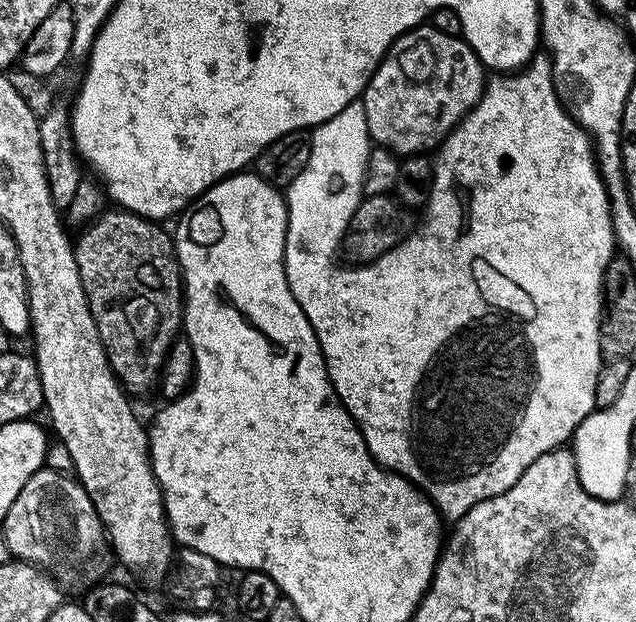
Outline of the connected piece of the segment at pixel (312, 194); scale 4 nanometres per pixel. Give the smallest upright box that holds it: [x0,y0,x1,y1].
[285,55,617,523]

